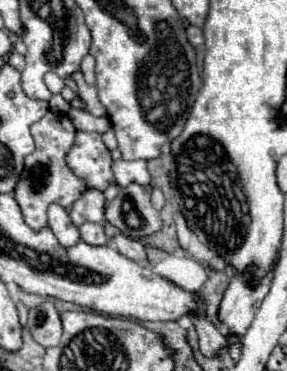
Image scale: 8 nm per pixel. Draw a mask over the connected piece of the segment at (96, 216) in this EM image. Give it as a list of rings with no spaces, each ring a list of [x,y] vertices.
[[[85,191],[77,203],[73,203],[71,207],[71,221],[75,227],[81,227],[83,223],[91,221],[91,223],[103,223],[105,221],[105,197],[101,191]]]

